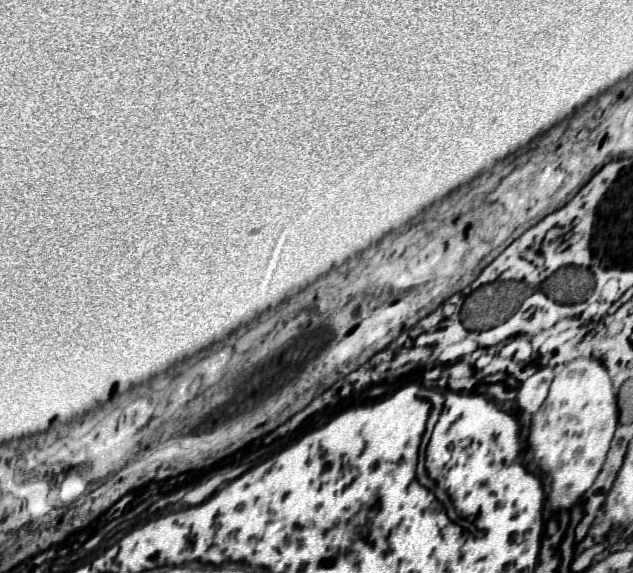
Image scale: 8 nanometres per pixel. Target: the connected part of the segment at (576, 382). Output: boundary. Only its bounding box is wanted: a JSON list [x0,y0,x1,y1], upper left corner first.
[527,358,617,514]

